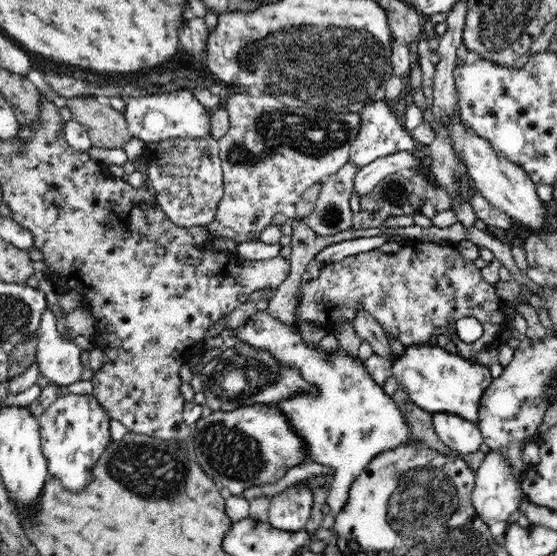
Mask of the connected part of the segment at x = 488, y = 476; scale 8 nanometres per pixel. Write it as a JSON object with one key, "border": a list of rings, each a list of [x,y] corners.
{"border":[[[496,450],[489,454],[484,454],[483,464],[474,470],[475,482],[472,490],[472,505],[480,516],[480,519],[491,526],[495,522],[506,521],[515,510],[519,508],[521,501],[525,498],[522,494],[522,488],[516,478],[512,475],[512,470],[503,455]]]}

